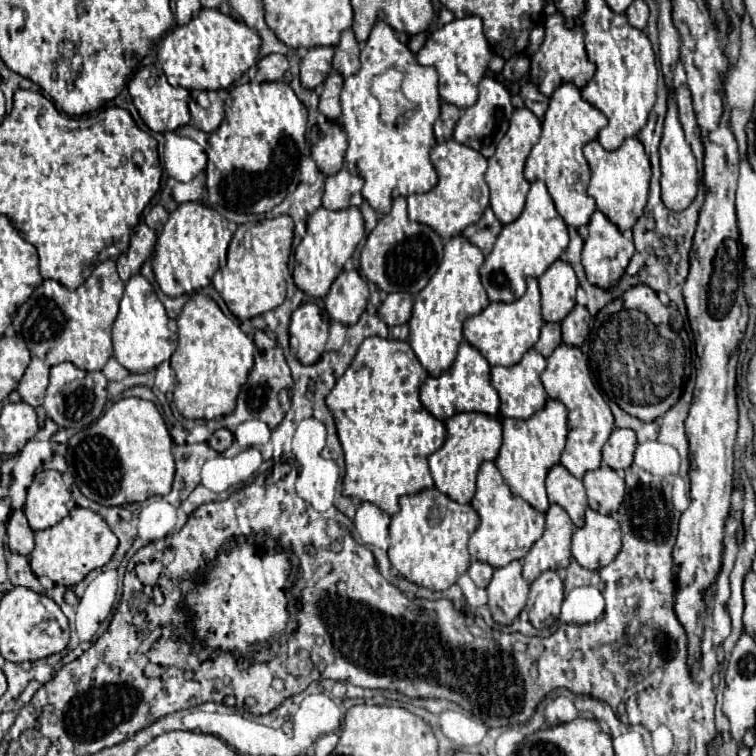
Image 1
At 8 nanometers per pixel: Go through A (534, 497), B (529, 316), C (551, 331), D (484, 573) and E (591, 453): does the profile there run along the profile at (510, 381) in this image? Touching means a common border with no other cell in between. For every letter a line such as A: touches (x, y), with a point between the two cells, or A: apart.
A: touches (526, 416)
B: touches (517, 361)
C: touches (539, 352)
D: apart
E: touches (541, 381)

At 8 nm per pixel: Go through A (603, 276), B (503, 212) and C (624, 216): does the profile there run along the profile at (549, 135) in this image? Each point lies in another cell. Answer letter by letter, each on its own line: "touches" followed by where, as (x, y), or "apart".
A: touches (590, 217)
B: touches (530, 152)
C: touches (589, 172)

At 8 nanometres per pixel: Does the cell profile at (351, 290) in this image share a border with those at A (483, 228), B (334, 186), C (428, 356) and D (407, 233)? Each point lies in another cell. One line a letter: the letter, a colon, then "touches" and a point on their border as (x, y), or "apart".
A: apart
B: apart
C: apart
D: touches (361, 275)

